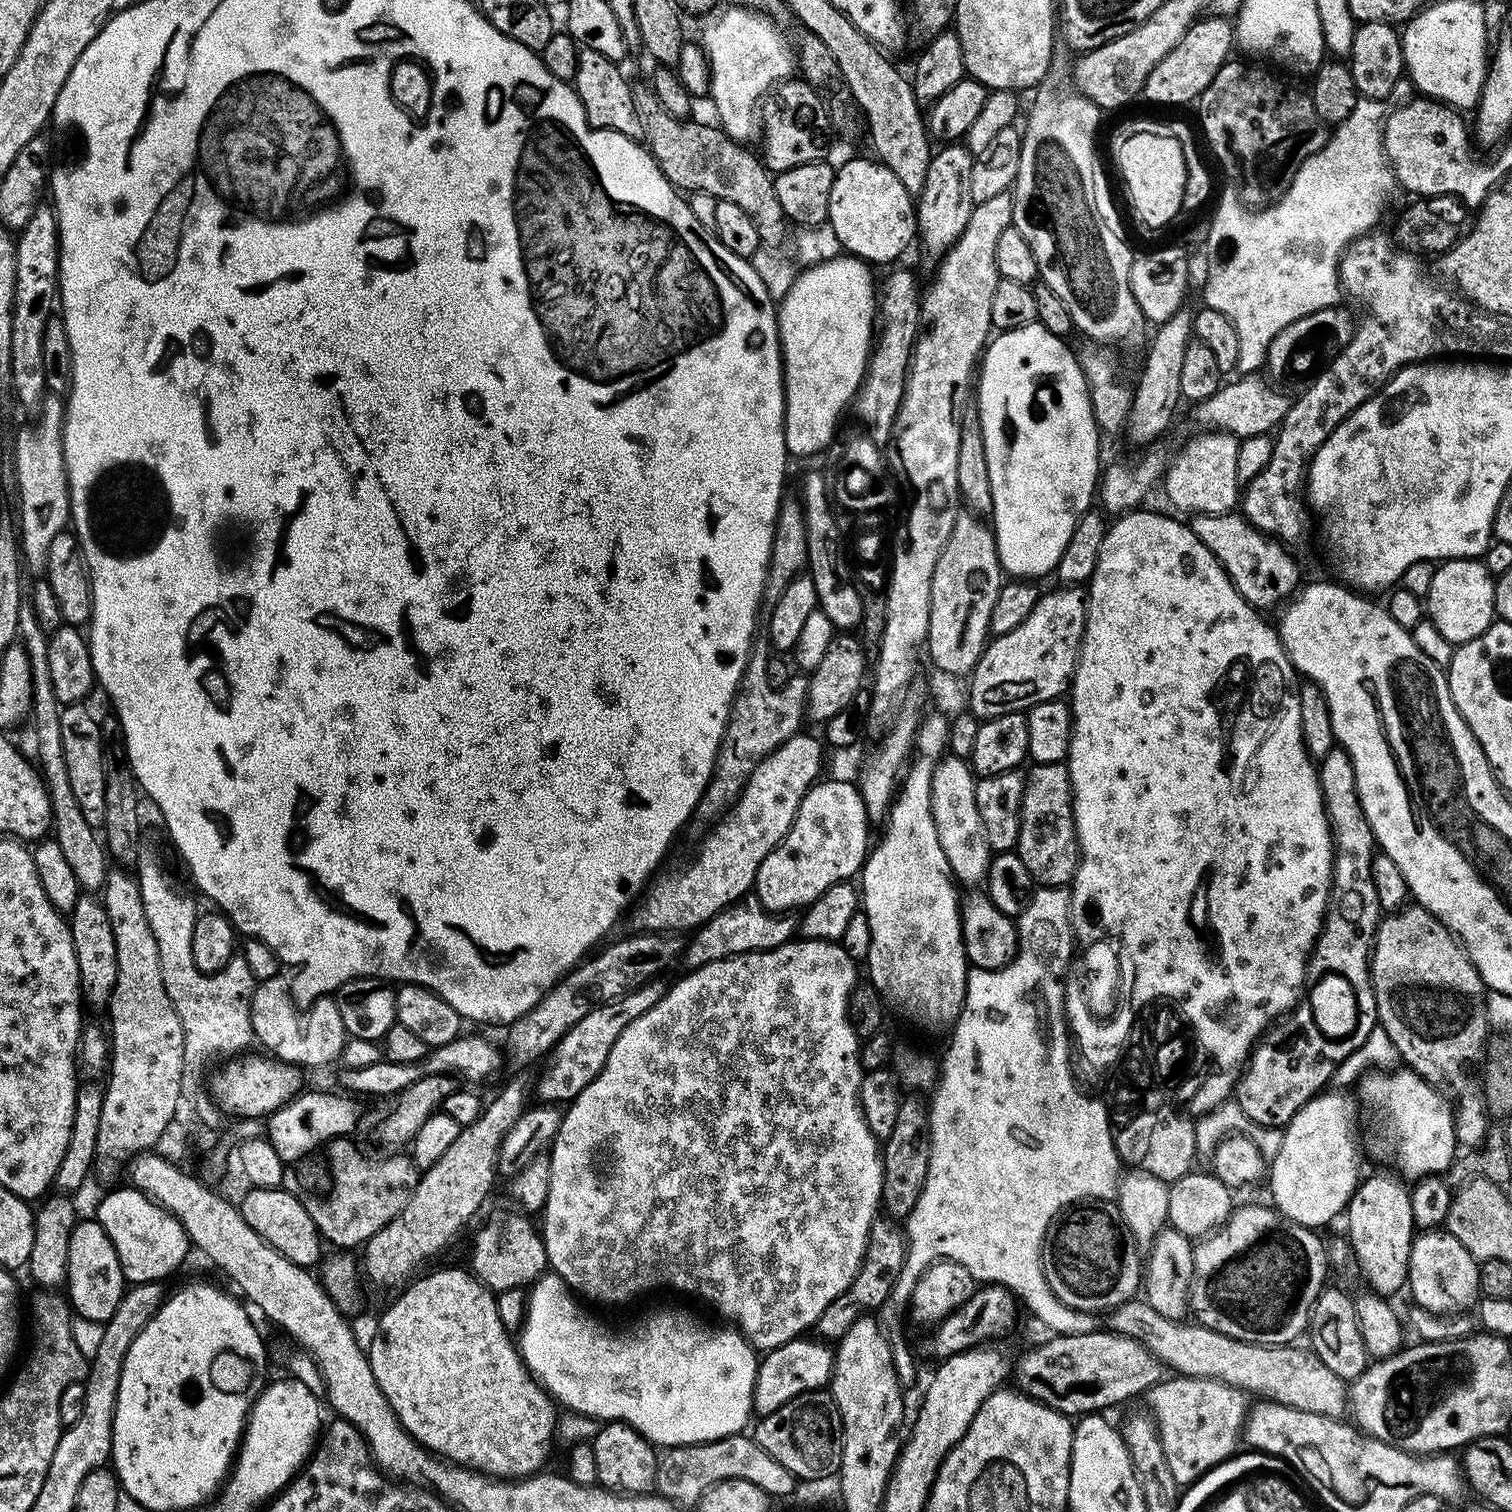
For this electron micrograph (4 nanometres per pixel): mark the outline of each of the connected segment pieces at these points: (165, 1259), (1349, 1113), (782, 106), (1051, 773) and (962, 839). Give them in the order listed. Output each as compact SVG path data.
M131 1186L116 1188L100 1200L94 1218L106 1230L114 1250L118 1250L118 1262L122 1262L122 1274L129 1285L155 1280L167 1281L167 1276L187 1258L190 1241L186 1230L161 1204Z
M1330 1088L1311 1099L1306 1106L1302 1106L1291 1122L1285 1125L1280 1150L1268 1166L1268 1179L1270 1178L1270 1194L1273 1200L1271 1203L1288 1220L1318 1230L1347 1209L1348 1202L1360 1181L1358 1146L1351 1135L1350 1122L1352 1118L1355 1119L1357 1110L1358 1102L1353 1095Z
M789 78L765 95L762 101L762 159L769 172L785 172L806 162L825 159L828 131L834 128L834 120L830 108L828 112L820 98L821 93L800 78Z
M1067 763L1032 764L1024 776L1020 829L1015 852L1030 870L1033 881L1045 888L1071 885L1080 865L1080 843L1076 837L1072 783Z
M951 754L937 762L932 779L932 813L938 842L942 842L942 854L946 854L952 875L961 885L976 884L979 880L981 883L987 877L988 864L994 855L986 842L986 826L982 826L982 817L978 814L976 781L969 761Z

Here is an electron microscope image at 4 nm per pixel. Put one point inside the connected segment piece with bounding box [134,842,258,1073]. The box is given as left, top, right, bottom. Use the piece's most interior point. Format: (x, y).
(221, 1023)

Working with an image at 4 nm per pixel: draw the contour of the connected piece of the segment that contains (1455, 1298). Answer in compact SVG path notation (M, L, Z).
M1447 1230L1420 1232L1412 1241L1406 1288L1407 1291L1412 1291L1412 1296L1416 1299L1414 1304L1417 1308L1424 1308L1427 1312L1433 1312L1439 1316L1460 1314L1471 1309L1477 1299L1480 1292L1479 1270L1480 1264L1472 1257L1470 1250L1466 1250L1466 1246L1462 1246L1462 1242L1458 1242L1458 1238L1454 1238Z

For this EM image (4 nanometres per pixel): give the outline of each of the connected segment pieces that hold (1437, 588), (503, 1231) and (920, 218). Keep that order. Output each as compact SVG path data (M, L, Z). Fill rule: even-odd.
M1479 559L1445 560L1434 574L1434 582L1430 582L1430 590L1426 597L1427 619L1438 626L1446 639L1459 646L1478 638L1494 623L1496 607L1494 606L1494 590L1496 581L1488 567Z
M516 1206L511 1207L494 1209L472 1240L470 1271L496 1294L512 1292L523 1284L531 1286L549 1271L541 1229L532 1225L533 1217L527 1211Z
M948 142L941 150L933 151L932 159L927 161L924 169L924 185L920 191L916 205L916 227L918 244L933 262L939 261L958 242L962 230L966 230L966 222L970 222L973 210L970 198L970 170L973 153L960 142Z

